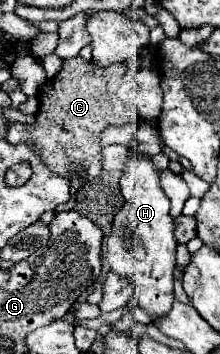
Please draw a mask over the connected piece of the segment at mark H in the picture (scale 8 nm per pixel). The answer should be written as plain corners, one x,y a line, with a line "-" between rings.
138,143
130,145
132,159
120,179
120,191
126,197
124,207
116,213
112,233
106,237
106,259
112,273
128,279
134,287
134,297
152,321
166,315
174,301
174,219
170,217
170,199
160,187
160,177
150,159
138,153

